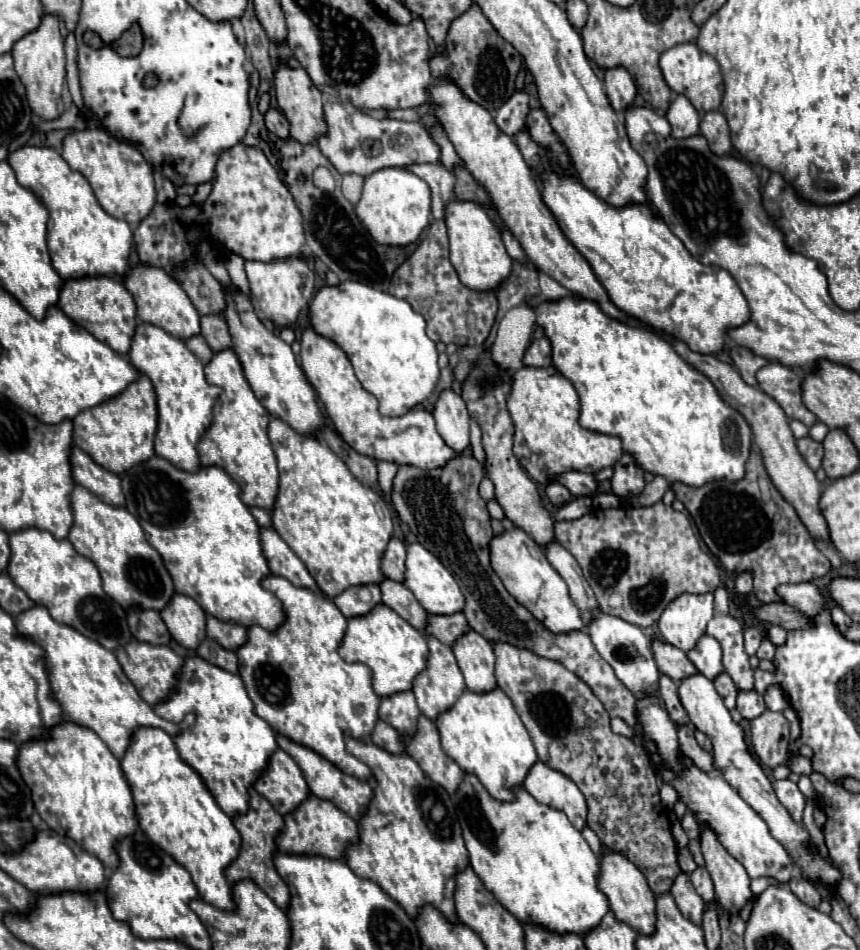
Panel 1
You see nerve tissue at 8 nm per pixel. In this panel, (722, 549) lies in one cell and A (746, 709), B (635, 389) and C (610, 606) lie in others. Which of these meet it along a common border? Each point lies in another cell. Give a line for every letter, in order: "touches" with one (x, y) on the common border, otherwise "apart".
A: apart
B: touches (719, 478)
C: touches (696, 530)

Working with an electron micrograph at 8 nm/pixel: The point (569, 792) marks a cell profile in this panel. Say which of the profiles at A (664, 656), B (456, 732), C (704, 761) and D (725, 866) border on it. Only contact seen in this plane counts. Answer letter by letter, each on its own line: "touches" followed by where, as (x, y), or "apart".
A: apart
B: touches (527, 772)
C: apart
D: apart

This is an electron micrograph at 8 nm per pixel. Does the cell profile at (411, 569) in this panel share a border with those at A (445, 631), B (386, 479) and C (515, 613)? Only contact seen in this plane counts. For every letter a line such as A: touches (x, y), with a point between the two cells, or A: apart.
A: touches (444, 614)
B: apart
C: touches (447, 569)

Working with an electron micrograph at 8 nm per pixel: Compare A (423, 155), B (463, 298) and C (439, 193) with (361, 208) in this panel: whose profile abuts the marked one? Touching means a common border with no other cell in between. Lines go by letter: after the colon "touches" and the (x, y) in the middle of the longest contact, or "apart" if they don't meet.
A: touches (384, 168)
B: touches (425, 230)
C: touches (426, 184)

